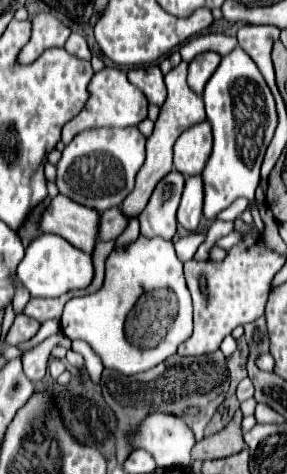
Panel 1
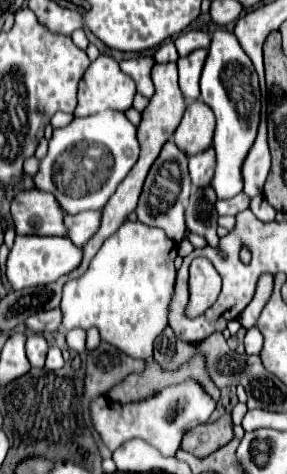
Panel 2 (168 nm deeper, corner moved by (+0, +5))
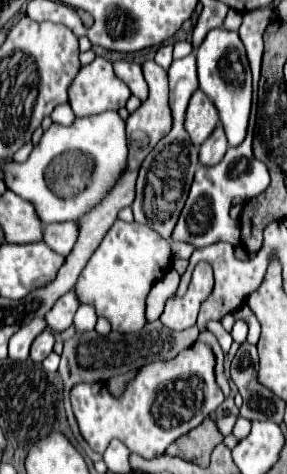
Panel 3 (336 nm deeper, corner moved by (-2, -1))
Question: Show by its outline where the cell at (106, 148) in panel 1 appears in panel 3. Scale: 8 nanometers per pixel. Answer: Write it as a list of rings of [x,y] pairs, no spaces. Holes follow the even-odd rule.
[[[106,111],[102,115],[76,119],[74,125],[64,127],[52,123],[48,131],[44,131],[42,141],[34,151],[30,153],[28,161],[16,163],[10,161],[4,165],[6,175],[6,187],[12,189],[16,195],[28,199],[34,203],[38,217],[42,223],[56,223],[56,221],[76,221],[82,219],[82,215],[90,213],[94,207],[98,207],[106,195],[114,189],[118,179],[122,177],[124,169],[128,165],[128,143],[126,143],[126,123],[116,111]]]

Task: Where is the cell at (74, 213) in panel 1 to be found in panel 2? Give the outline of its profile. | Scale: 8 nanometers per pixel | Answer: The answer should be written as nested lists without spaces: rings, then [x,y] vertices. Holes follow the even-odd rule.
[[[38,189],[20,191],[10,203],[16,235],[64,235],[64,211],[52,197]]]

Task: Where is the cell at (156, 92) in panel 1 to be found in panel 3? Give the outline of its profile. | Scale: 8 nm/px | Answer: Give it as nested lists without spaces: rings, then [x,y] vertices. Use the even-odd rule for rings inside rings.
[[[116,61],[114,71],[130,87],[132,95],[136,95],[140,101],[148,99],[148,83],[144,79],[144,73],[142,73],[140,65],[128,63],[128,61]]]

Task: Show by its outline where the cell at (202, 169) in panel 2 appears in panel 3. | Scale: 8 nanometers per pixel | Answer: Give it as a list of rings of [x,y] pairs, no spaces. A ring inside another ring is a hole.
[[[222,125],[216,127],[216,131],[208,137],[208,141],[200,147],[200,163],[204,167],[218,165],[226,153],[226,135],[222,131]]]

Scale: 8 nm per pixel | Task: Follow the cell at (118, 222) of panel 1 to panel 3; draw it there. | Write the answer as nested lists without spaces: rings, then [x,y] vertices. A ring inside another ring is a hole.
[[[76,221],[50,223],[44,227],[44,243],[60,255],[68,255],[74,249],[76,241],[78,241],[78,223]]]

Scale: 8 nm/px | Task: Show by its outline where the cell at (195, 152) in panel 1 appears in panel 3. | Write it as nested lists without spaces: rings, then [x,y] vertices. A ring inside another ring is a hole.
[[[198,89],[190,99],[190,105],[186,111],[186,121],[184,121],[190,141],[196,147],[200,147],[212,135],[216,125],[218,125],[218,111],[212,105],[212,101]]]

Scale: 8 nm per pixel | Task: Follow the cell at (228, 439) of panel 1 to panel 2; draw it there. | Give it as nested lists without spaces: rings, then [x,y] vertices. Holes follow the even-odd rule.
[[[224,413],[214,423],[202,423],[194,429],[190,429],[180,443],[180,449],[192,453],[194,457],[208,457],[222,445],[226,445],[232,439],[232,421],[230,413]]]

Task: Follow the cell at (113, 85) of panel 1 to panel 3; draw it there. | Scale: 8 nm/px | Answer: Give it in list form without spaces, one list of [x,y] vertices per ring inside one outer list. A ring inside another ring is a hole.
[[[96,57],[90,65],[80,69],[70,85],[70,107],[76,117],[100,115],[126,107],[130,95],[126,83],[116,77],[112,63],[104,57]]]

